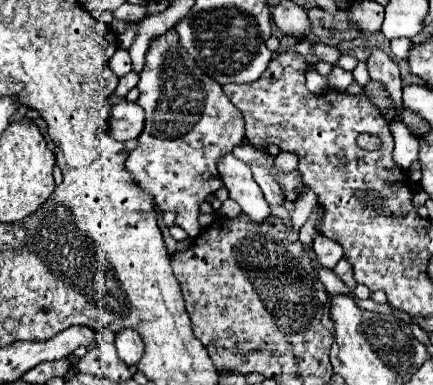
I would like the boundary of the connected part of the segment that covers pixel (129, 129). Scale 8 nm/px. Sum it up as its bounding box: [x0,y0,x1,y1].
[108,100,144,142]

